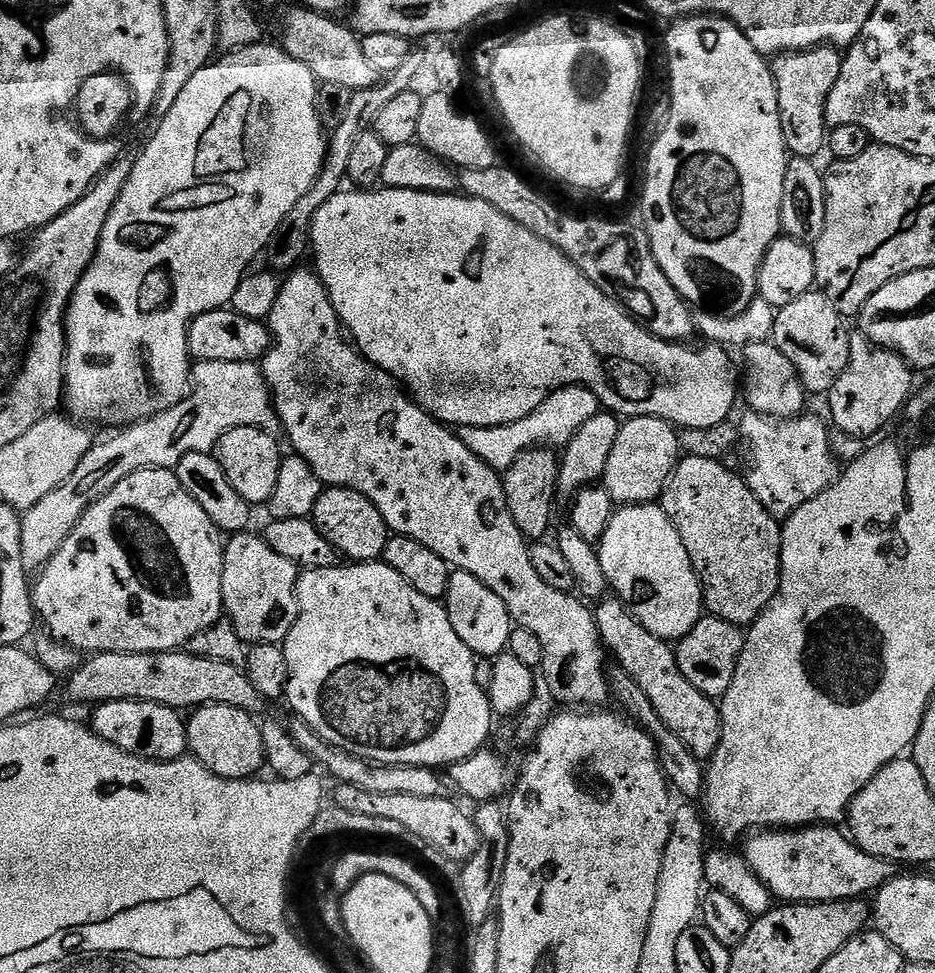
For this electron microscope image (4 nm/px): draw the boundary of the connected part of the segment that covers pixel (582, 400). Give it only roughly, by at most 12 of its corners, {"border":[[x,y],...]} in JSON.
{"border":[[577,384],[506,426],[460,441],[503,474],[526,450],[563,446],[602,411]]}

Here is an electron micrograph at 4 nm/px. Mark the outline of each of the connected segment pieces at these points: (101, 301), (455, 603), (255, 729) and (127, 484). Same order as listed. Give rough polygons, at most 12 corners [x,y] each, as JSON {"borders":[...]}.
{"borders":[[[283,47],[159,117],[68,304],[67,415],[187,399],[328,153]],[[453,571],[442,603],[473,656],[507,649],[506,602]],[[206,704],[187,717],[188,752],[223,780],[265,767],[257,717]],[[173,469],[122,478],[39,569],[80,654],[221,623],[224,544]]]}

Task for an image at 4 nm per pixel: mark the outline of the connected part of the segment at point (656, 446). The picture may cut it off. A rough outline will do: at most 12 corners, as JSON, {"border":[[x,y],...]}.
{"border":[[621,423],[602,481],[613,505],[659,501],[682,456],[673,425]]}

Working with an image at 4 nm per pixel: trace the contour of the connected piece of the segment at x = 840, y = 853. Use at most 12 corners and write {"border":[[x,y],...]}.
{"border":[[831,825],[766,830],[745,860],[785,903],[859,899],[899,865]]}

